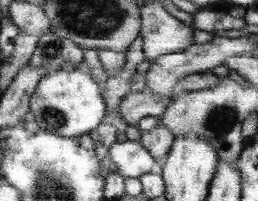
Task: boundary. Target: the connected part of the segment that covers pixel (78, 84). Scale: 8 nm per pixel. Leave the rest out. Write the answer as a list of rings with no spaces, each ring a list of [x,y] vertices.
[[[56,70],[41,79],[31,97],[31,112],[35,123],[44,131],[68,138],[95,132],[104,123],[106,101],[94,76],[82,70]]]

